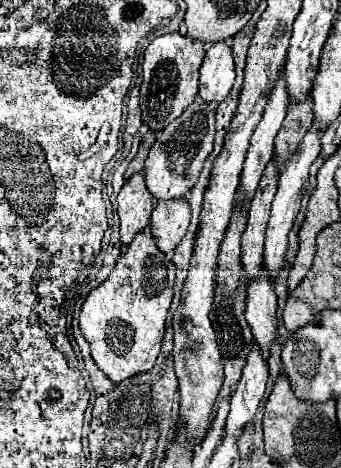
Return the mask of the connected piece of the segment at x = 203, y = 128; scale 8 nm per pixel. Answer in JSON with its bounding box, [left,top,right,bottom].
[145,97,215,199]

